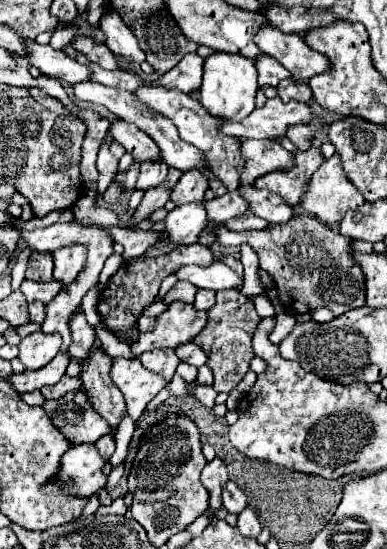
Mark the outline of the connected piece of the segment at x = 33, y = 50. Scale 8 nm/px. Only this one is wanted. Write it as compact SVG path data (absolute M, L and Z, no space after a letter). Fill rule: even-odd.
M26 40L28 64L42 70L46 76L58 78L64 84L76 84L86 82L92 76L92 68L86 64L80 64L72 58L68 58L62 50L54 50L52 46L42 46L34 40Z

